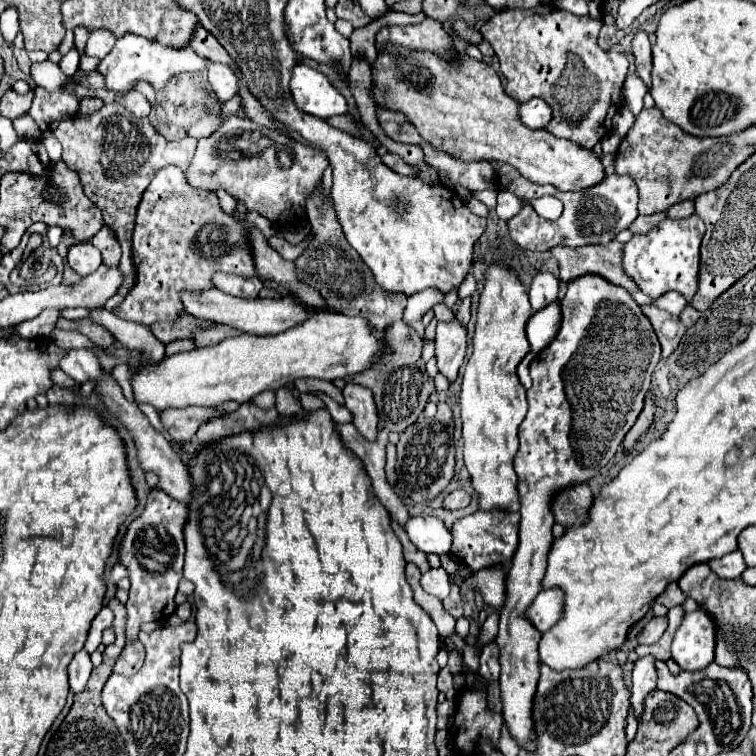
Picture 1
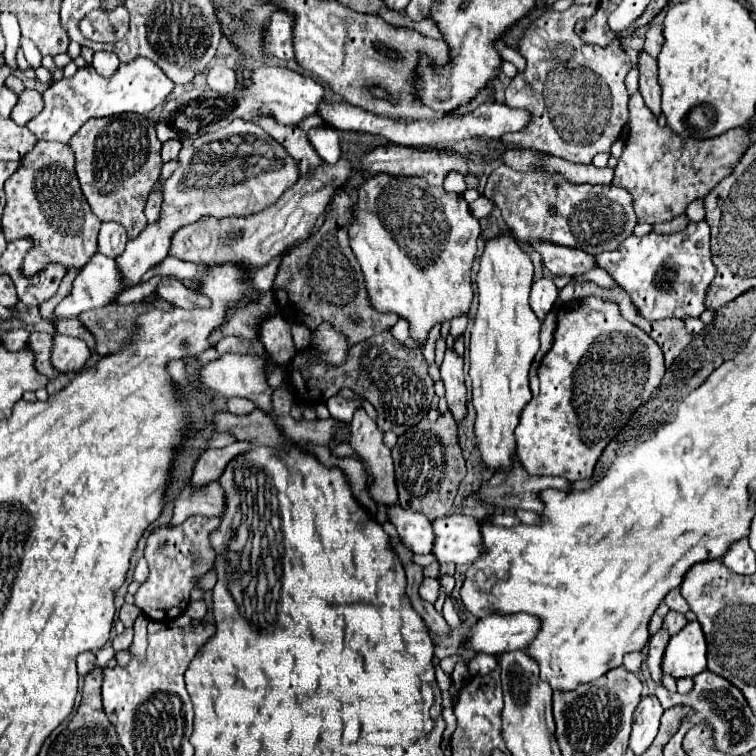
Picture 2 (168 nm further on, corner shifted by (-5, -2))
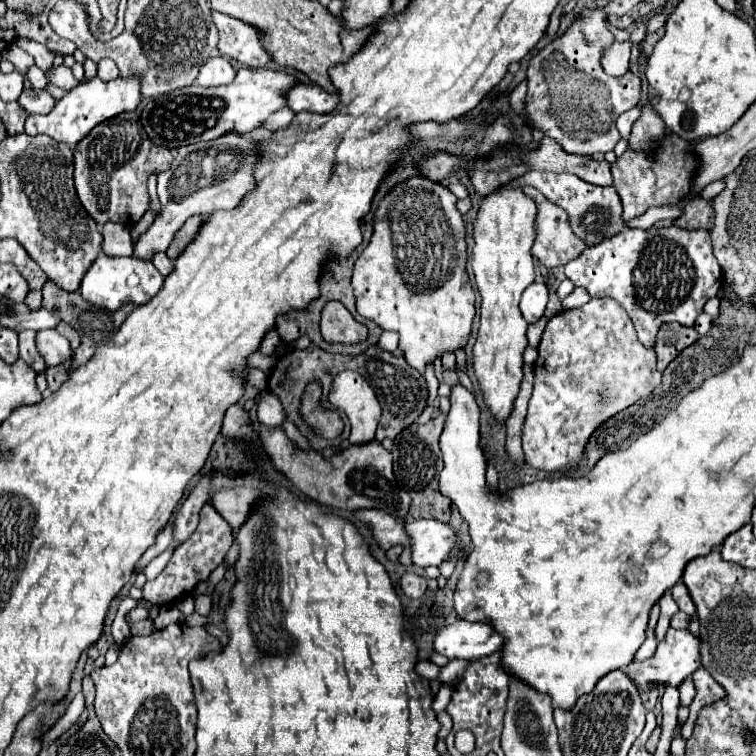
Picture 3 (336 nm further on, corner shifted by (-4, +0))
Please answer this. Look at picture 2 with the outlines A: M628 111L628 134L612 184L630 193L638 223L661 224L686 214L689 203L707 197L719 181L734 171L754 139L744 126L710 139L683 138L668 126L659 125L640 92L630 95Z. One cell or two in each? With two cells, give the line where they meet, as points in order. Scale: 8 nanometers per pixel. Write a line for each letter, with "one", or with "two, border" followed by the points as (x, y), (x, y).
A: one

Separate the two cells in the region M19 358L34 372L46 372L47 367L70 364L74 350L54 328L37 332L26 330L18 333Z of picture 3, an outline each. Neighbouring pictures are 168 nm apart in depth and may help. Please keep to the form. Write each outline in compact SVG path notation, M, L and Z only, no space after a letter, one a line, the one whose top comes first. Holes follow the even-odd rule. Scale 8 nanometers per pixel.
M54 328L37 331L36 346L47 367L70 364L74 350L70 341L66 340Z
M26 330L18 333L19 358L29 365L34 372L46 372L46 362L40 356L36 346L37 332Z

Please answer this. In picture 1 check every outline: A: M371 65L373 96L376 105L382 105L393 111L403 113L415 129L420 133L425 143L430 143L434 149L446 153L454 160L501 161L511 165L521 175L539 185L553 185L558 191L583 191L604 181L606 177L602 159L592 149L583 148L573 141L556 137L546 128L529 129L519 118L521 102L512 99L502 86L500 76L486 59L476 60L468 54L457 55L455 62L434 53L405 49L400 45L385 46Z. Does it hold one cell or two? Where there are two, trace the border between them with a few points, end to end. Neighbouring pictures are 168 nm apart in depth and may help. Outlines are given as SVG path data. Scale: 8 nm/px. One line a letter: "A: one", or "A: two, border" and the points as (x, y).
A: one

